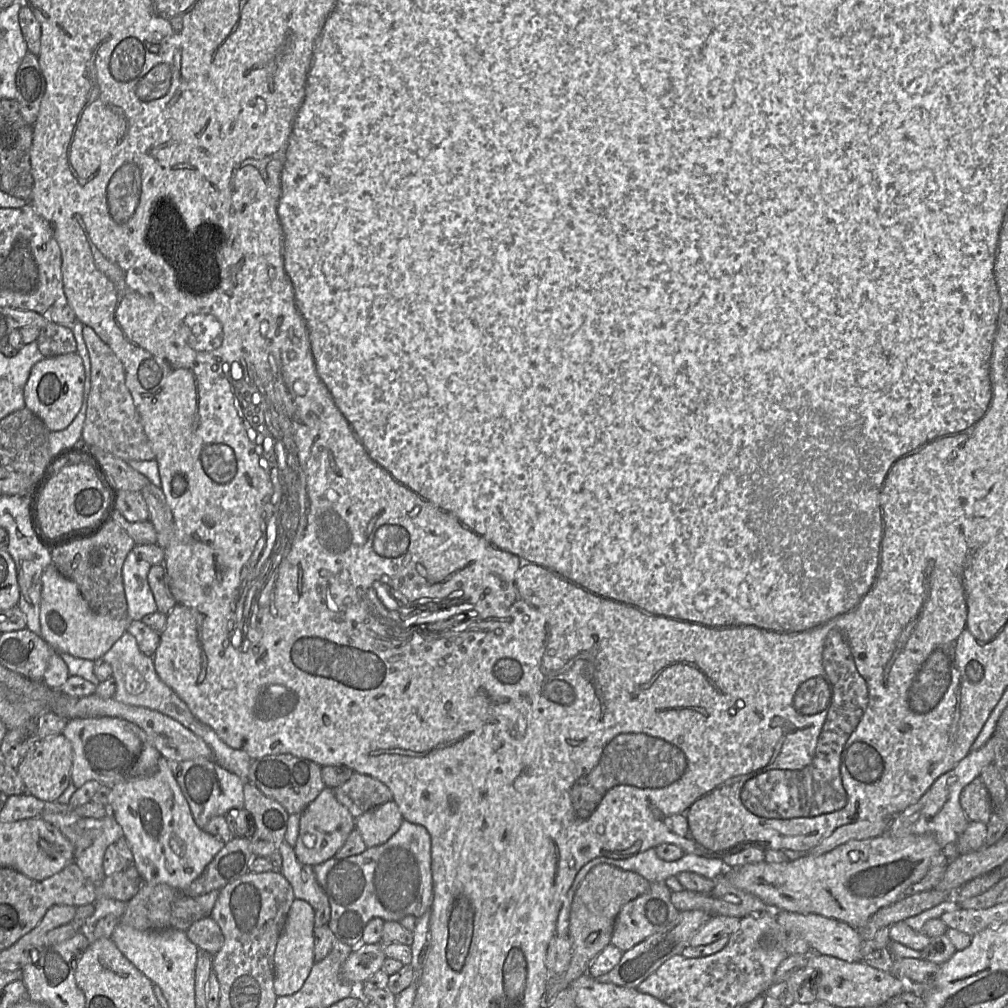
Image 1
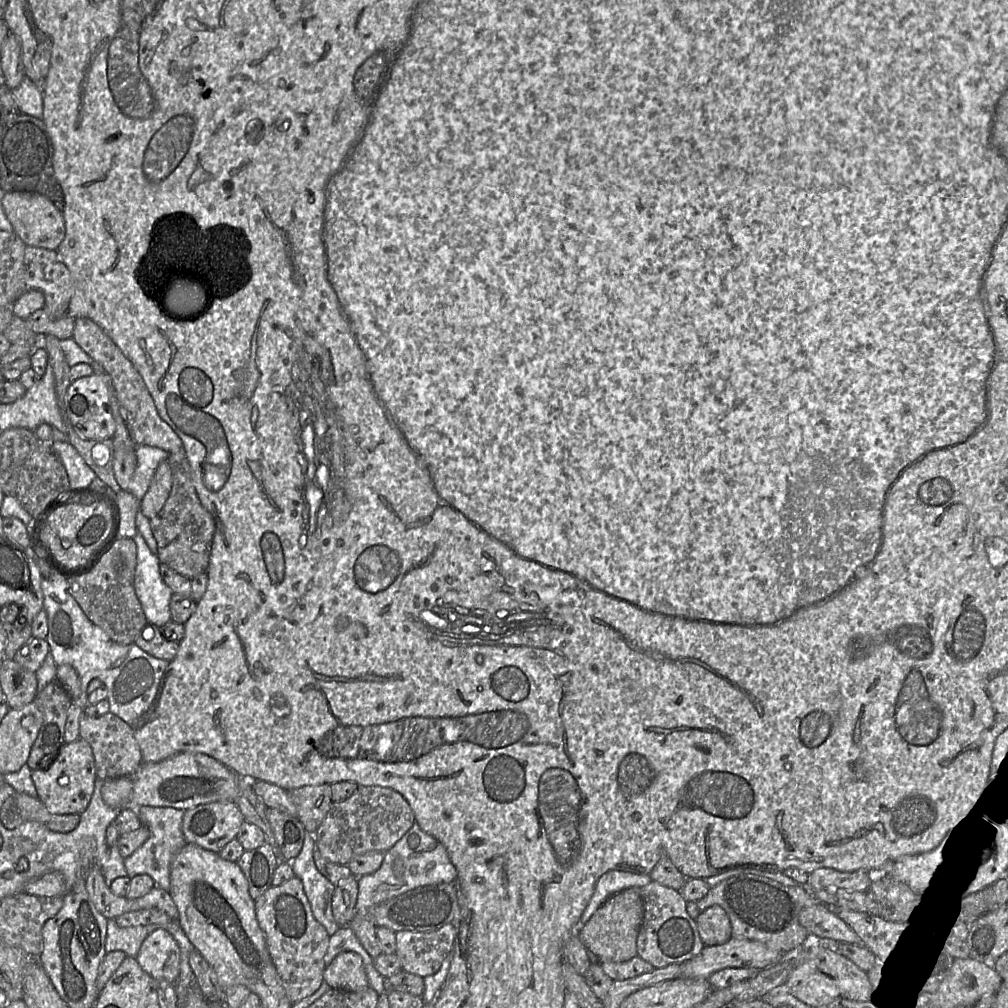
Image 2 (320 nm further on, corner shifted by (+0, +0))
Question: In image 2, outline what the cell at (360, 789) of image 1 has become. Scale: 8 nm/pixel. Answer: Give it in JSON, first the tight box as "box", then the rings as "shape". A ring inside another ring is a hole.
{"box":[315,786,415,865],"shape":[[[358,786],[353,795],[340,802],[332,802],[323,822],[315,832],[317,850],[328,861],[341,865],[348,863],[356,856],[369,851],[387,852],[413,826],[415,816],[407,800],[397,791],[382,786]]]}

